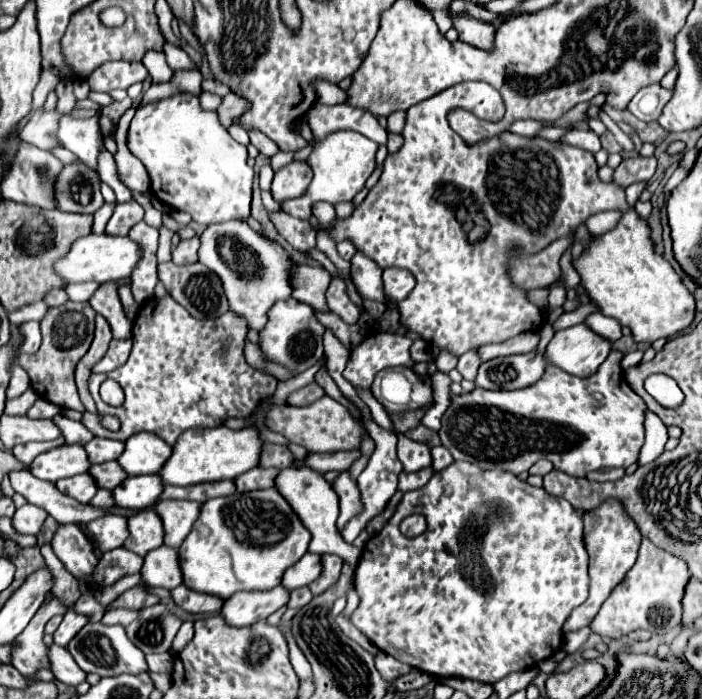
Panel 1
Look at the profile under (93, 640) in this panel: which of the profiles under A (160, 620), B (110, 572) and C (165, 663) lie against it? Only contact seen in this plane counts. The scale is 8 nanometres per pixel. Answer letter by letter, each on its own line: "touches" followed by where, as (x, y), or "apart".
A: touches (126, 634)
B: apart
C: touches (146, 661)

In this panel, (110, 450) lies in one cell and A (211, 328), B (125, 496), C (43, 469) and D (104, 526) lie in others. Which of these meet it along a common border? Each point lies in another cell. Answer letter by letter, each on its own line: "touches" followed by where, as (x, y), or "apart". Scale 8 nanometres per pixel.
A: touches (109, 438)
B: apart
C: touches (86, 455)
D: apart

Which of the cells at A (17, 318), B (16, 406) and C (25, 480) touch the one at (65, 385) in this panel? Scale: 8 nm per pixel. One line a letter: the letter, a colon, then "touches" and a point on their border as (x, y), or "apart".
A: touches (45, 314)
B: touches (34, 390)
C: apart

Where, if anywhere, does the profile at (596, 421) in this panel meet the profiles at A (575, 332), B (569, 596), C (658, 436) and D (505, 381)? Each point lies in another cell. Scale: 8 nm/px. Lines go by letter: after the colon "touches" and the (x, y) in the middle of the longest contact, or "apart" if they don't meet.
A: touches (576, 375)
B: touches (485, 468)
C: touches (644, 434)
D: touches (517, 388)

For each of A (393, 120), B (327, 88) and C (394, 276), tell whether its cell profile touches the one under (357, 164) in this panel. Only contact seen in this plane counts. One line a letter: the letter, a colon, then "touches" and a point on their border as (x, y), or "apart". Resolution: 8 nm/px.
A: apart
B: apart
C: apart

